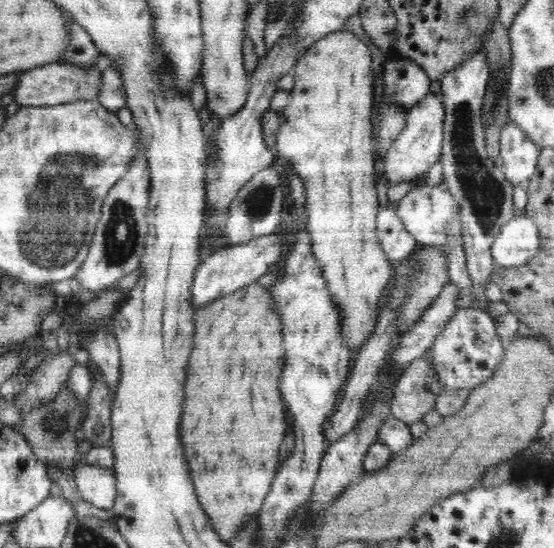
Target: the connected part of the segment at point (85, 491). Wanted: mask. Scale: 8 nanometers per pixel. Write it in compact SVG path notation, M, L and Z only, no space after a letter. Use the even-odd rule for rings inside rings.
M89 464L75 465L74 478L84 500L97 508L112 509L117 495L112 469Z

